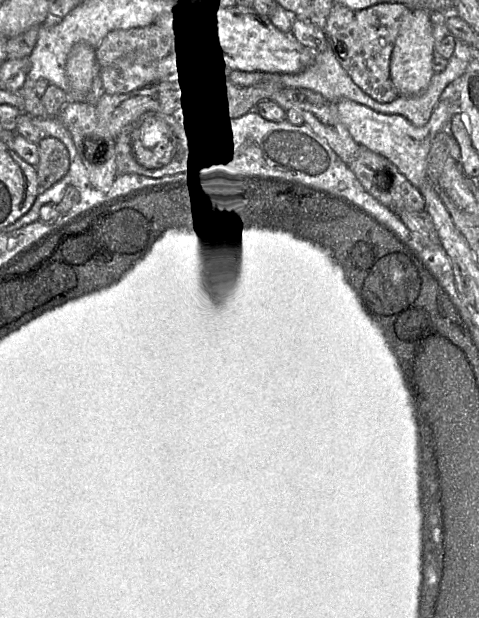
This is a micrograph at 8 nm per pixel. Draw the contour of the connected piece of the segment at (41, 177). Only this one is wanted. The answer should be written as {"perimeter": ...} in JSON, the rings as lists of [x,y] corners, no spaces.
{"perimeter":[[[54,137],[42,138],[38,150],[39,163],[36,169],[41,191],[50,188],[67,174],[70,157],[65,145]]]}

